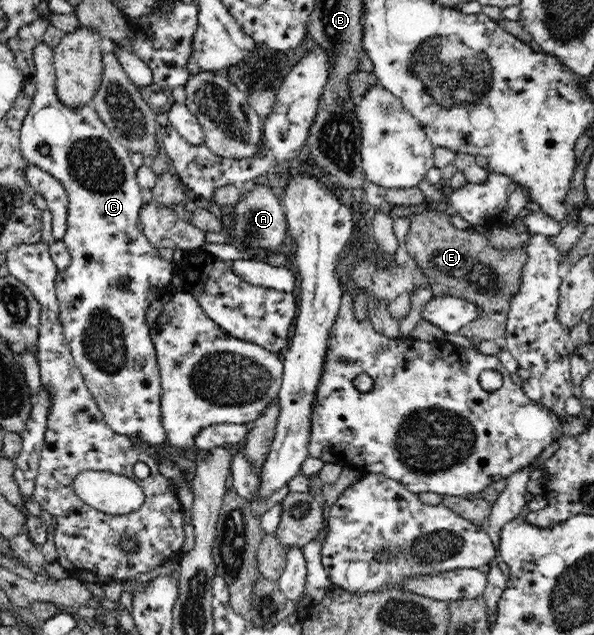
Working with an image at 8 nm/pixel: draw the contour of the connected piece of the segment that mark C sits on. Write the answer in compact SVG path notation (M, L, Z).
M44 42L35 45L33 49L33 61L35 62L35 84L36 92L33 96L33 101L19 131L19 148L23 158L27 160L29 165L37 166L43 171L47 171L57 179L66 189L68 195L68 210L67 210L67 229L62 240L67 244L67 249L71 254L71 263L63 270L58 270L56 277L56 298L58 299L58 306L60 309L60 320L62 323L63 333L69 349L71 350L76 367L79 369L81 376L84 378L86 387L89 389L91 396L97 403L98 409L104 414L104 422L106 425L118 435L129 437L132 441L139 443L145 442L151 446L163 444L168 442L168 436L161 422L161 374L159 374L159 364L157 364L157 357L152 336L150 335L150 324L145 320L145 311L147 307L162 297L168 289L172 287L171 278L175 273L173 271L174 262L167 261L159 256L159 250L149 239L145 237L143 231L137 228L138 213L141 206L144 204L142 199L142 188L136 181L136 169L131 162L129 156L130 151L119 143L111 134L111 130L105 125L101 116L97 114L92 103L86 104L85 107L72 108L65 106L61 100L57 99L56 89L56 75L54 62L54 49L47 46Z

